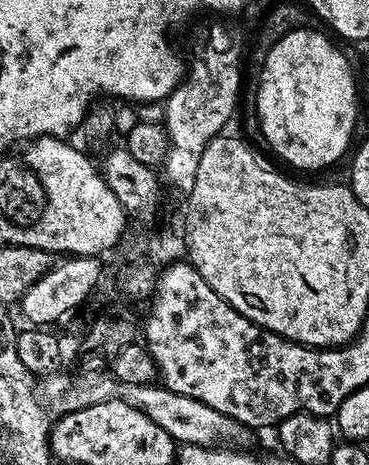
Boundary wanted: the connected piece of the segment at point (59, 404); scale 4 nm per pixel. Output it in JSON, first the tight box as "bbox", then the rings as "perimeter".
{"bbox":[40,370,250,447],"perimeter":[[[61,370],[56,374],[43,377],[40,384],[40,396],[46,406],[57,415],[74,413],[76,410],[87,409],[88,406],[99,405],[102,402],[120,400],[130,406],[136,406],[158,426],[163,427],[177,443],[194,444],[211,447],[218,443],[230,444],[232,440],[244,440],[250,434],[249,429],[231,416],[213,410],[204,402],[198,402],[187,395],[176,394],[160,384],[126,384],[113,375],[101,372],[76,372],[66,374]]]}

